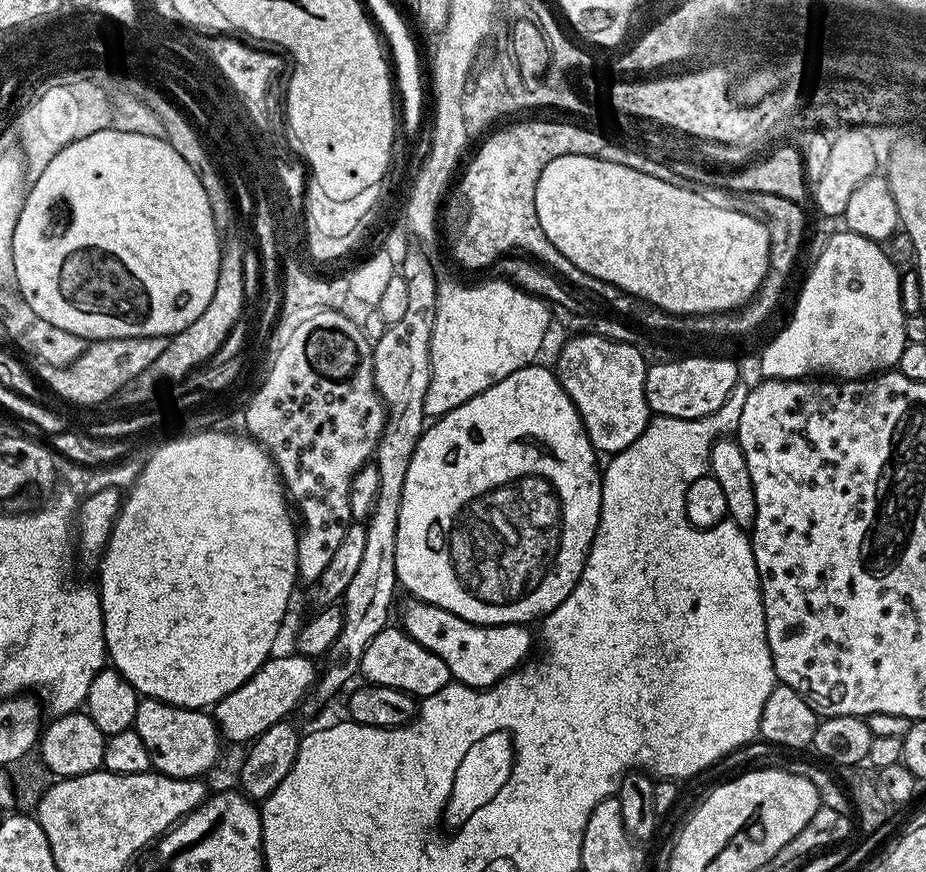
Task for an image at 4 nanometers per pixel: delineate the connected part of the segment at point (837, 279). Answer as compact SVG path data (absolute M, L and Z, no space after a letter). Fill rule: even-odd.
M839 230L824 244L824 249L820 252L820 257L816 260L816 265L812 268L812 273L808 276L808 281L804 284L804 289L800 292L800 297L796 300L796 309L792 312L792 321L769 342L764 348L764 353L760 356L760 376L770 380L799 380L801 378L812 378L819 374L824 378L835 378L842 380L863 380L869 376L875 376L881 372L887 372L896 368L898 358L902 358L902 350L906 343L904 338L904 321L906 319L900 301L900 273L901 269L896 268L896 264L883 252L881 245L870 238L862 238L858 234L847 230Z

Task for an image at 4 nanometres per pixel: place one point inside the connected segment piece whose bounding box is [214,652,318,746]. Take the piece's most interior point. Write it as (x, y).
(279, 686)

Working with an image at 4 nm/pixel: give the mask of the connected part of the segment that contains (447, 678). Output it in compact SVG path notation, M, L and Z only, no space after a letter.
M398 626L383 628L367 644L363 652L360 672L363 679L369 683L390 686L392 689L408 692L417 698L423 698L442 690L442 686L446 686L453 679L442 658L428 652Z

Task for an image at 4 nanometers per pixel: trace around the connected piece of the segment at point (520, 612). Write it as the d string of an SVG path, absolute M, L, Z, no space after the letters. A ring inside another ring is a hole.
M533 362L527 368L519 368L514 370L514 374L510 374L506 378L502 378L502 382L498 382L494 386L490 386L486 390L482 390L482 394L478 394L474 398L470 398L466 402L462 402L462 406L458 406L454 410L450 410L445 416L433 419L431 423L425 427L424 433L420 435L418 446L414 450L414 458L410 458L410 470L406 470L406 486L402 486L402 510L398 514L398 550L396 551L396 578L401 589L404 588L417 600L424 600L427 604L438 606L442 610L450 610L450 614L458 614L458 618L466 618L466 622L471 624L518 624L527 625L527 620L533 622L539 621L541 618L553 612L555 608L570 594L570 590L574 590L574 586L578 582L578 578L584 569L584 563L588 557L588 551L592 545L594 534L598 530L598 522L600 521L600 507L602 506L602 486L600 478L602 475L601 465L596 465L598 453L592 447L590 438L586 434L586 430L580 421L578 410L574 406L574 402L566 394L566 390L560 385L560 379L551 367L539 368L539 363Z

